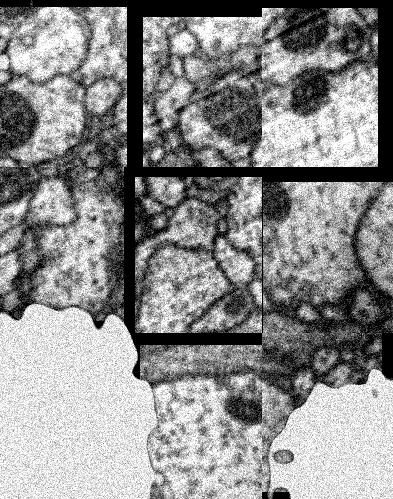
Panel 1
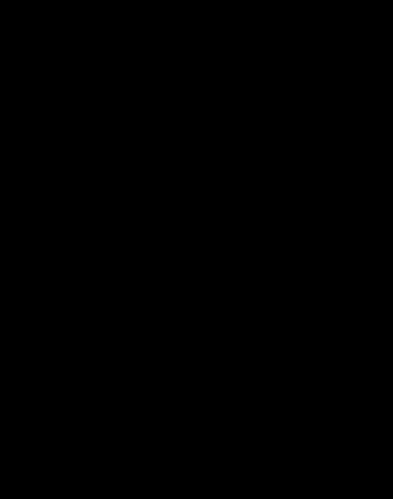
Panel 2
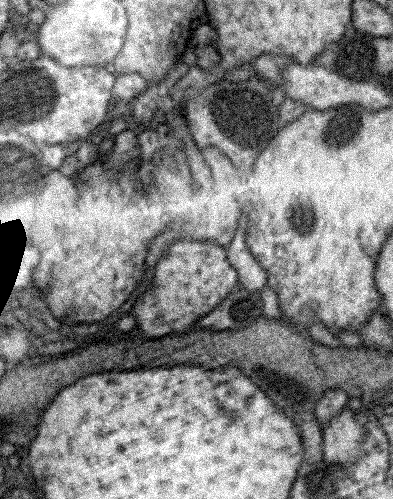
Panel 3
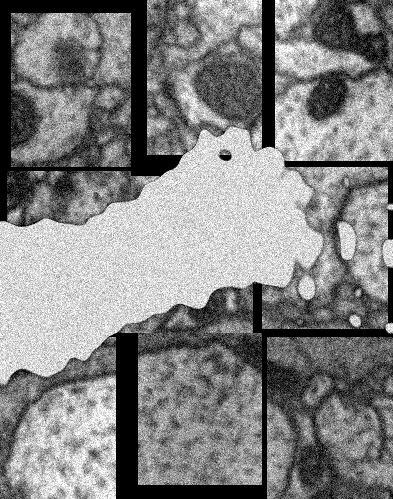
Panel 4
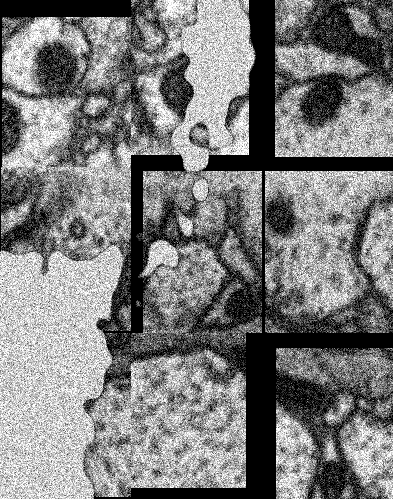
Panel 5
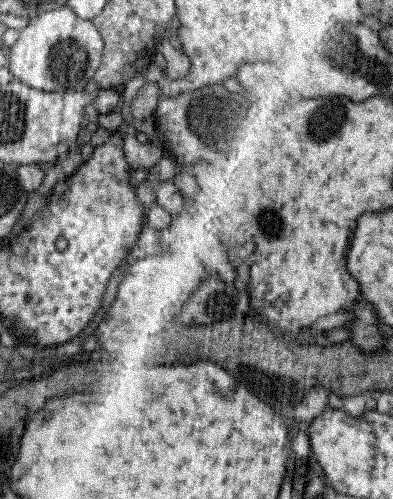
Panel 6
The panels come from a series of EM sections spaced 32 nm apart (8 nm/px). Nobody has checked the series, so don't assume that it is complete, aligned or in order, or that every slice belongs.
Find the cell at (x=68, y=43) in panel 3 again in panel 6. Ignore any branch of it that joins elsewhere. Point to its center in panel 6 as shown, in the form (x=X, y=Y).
(x=58, y=51)

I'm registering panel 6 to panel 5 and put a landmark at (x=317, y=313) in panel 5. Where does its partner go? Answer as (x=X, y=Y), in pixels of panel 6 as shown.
(x=305, y=318)

